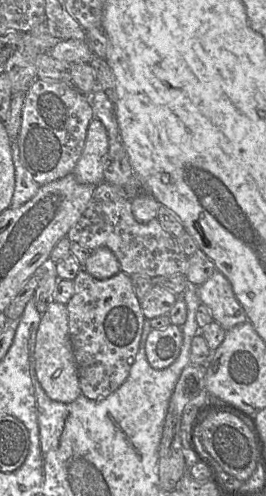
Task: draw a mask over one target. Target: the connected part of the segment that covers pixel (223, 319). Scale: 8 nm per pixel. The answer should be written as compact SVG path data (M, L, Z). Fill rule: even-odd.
M218 270L202 285L197 287L200 303L205 304L213 317L226 330L248 320L238 301L231 283Z

